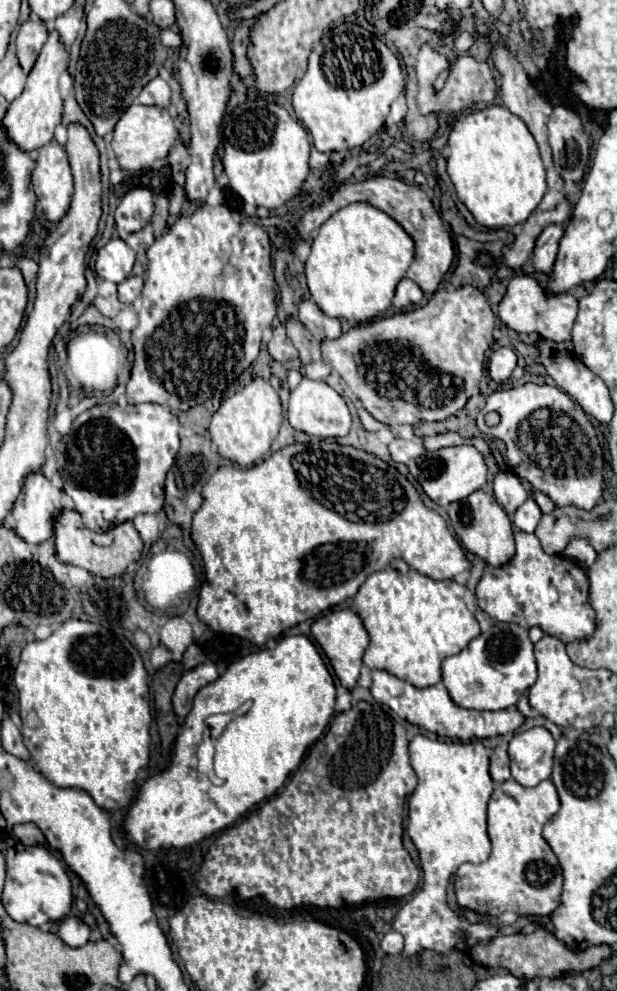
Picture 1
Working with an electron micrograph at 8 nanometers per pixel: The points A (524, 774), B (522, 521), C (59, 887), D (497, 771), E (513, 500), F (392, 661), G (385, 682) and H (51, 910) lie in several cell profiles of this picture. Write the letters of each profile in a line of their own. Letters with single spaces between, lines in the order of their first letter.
A
B
C H
D
E
F
G

